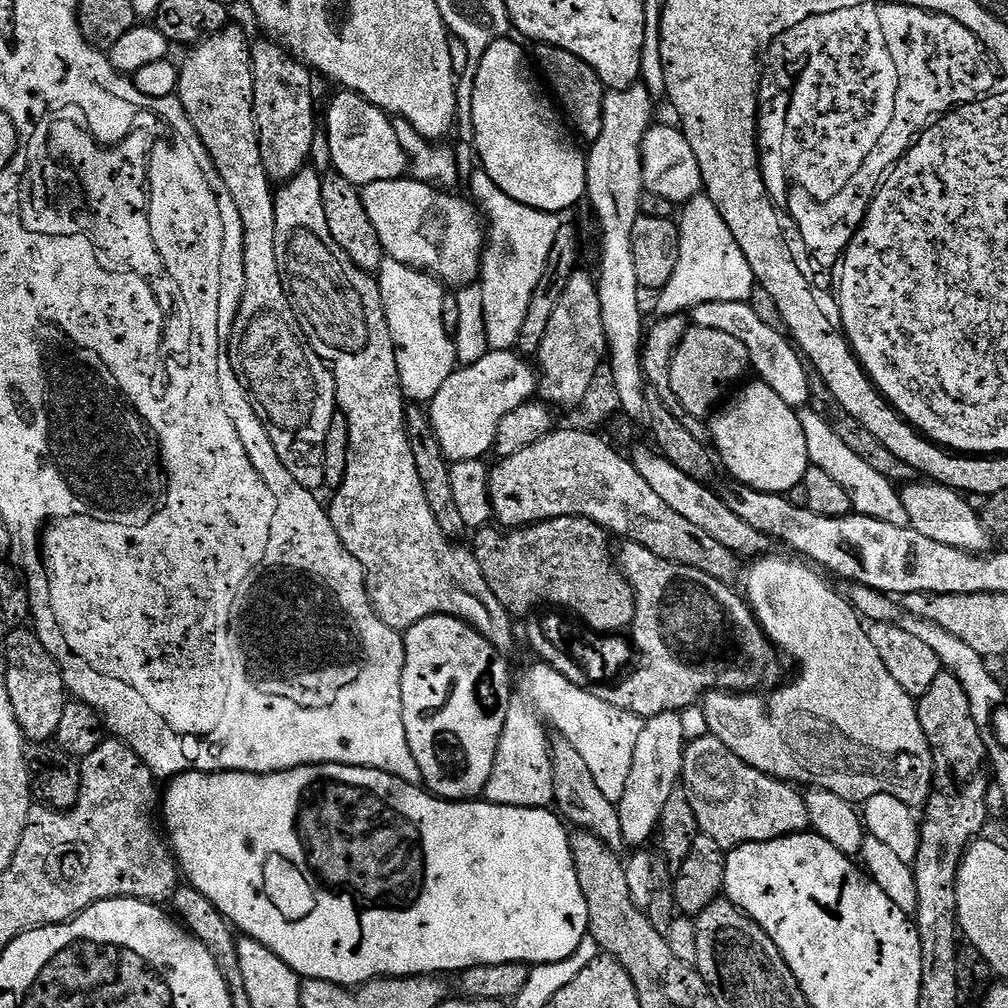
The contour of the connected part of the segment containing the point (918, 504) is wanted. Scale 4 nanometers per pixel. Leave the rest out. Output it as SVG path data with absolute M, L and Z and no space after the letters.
M913 482L903 485L899 494L902 506L906 506L908 523L914 530L918 530L918 534L926 534L926 538L942 542L942 546L954 546L958 550L977 554L987 553L993 547L993 537L984 524L981 513L977 509L975 512L971 504L973 501L967 495L957 492L955 488L935 482Z

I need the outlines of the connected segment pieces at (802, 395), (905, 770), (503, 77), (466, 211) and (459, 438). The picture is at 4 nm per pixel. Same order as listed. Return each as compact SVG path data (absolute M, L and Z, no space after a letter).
M702 302L697 308L691 309L690 320L697 328L722 330L722 334L731 334L738 338L742 346L748 351L748 362L751 371L786 406L800 410L810 401L810 382L808 381L809 369L802 359L795 343L780 328L772 328L758 314L754 314L751 303L748 302Z
M765 554L753 563L756 565L749 572L747 569L742 592L746 597L748 607L756 615L756 622L760 625L761 631L768 636L768 639L776 645L781 653L789 652L790 655L800 659L800 677L793 684L786 685L787 683L785 683L783 686L769 691L767 693L769 694L768 701L764 701L760 694L737 694L719 690L707 693L702 700L704 720L708 723L707 731L720 739L730 750L734 750L734 754L738 754L738 758L742 758L742 762L754 766L754 770L762 770L762 774L773 776L775 780L791 782L796 786L804 784L803 786L821 788L827 792L838 794L838 798L846 798L853 802L869 800L874 798L874 794L890 794L894 798L898 798L898 802L906 802L906 806L910 806L914 810L923 809L928 802L928 795L932 792L934 760L930 742L926 742L926 734L922 730L922 722L918 722L917 701L910 694L906 694L906 690L902 690L902 686L898 686L898 682L894 682L894 678L890 678L890 670L886 670L886 662L882 662L882 658L878 658L878 650L874 650L874 642L870 642L868 637L868 628L862 623L861 617L851 603L845 597L843 600L819 576L821 573L810 567L803 559L793 558L791 555L788 555L789 557L776 555Z
M512 38L496 40L481 58L477 80L470 84L472 132L476 135L474 149L479 156L479 167L484 168L498 189L514 198L515 202L539 211L564 214L567 208L572 208L579 200L585 199L588 190L588 161L582 148L580 152L581 145L574 139L557 105L549 99L545 89L538 83L533 65L530 60L528 65L528 60L524 57L525 45L520 44L515 44Z
M401 178L363 185L366 214L378 230L385 257L419 268L445 285L471 285L480 275L481 253L486 245L486 224L471 199L452 196L451 191L431 188L421 180Z
M489 350L480 361L472 365L457 367L456 371L446 378L442 390L434 394L430 402L430 415L434 434L438 438L438 446L442 446L442 454L450 462L458 460L484 460L487 452L491 453L496 446L498 425L502 418L510 414L510 410L518 410L518 406L529 403L538 392L538 372L532 368L525 357L515 351L495 352Z

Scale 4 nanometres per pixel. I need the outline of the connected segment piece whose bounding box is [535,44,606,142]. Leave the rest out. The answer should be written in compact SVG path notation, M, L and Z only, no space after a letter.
M541 44L535 50L537 51L535 63L538 65L539 75L542 77L547 91L554 97L559 111L566 117L571 131L581 141L596 140L598 134L602 134L602 110L606 95L605 86L600 81L598 73L589 64L582 62L582 58L578 58L578 54L570 54L570 50L562 50L558 46L549 44Z

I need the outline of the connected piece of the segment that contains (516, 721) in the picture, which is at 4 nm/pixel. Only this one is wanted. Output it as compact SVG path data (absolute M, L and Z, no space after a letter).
M536 662L513 691L494 758L494 770L484 787L483 799L490 804L515 808L548 808L553 803L550 736L544 733L540 716L549 720L556 727L555 731L584 755L590 774L594 774L594 782L598 782L598 790L602 790L612 804L619 805L626 790L626 778L630 778L634 746L638 746L638 734L642 734L644 720L626 710L618 710L618 706L610 706L598 698L595 691L587 692L584 686L570 682L543 662Z

